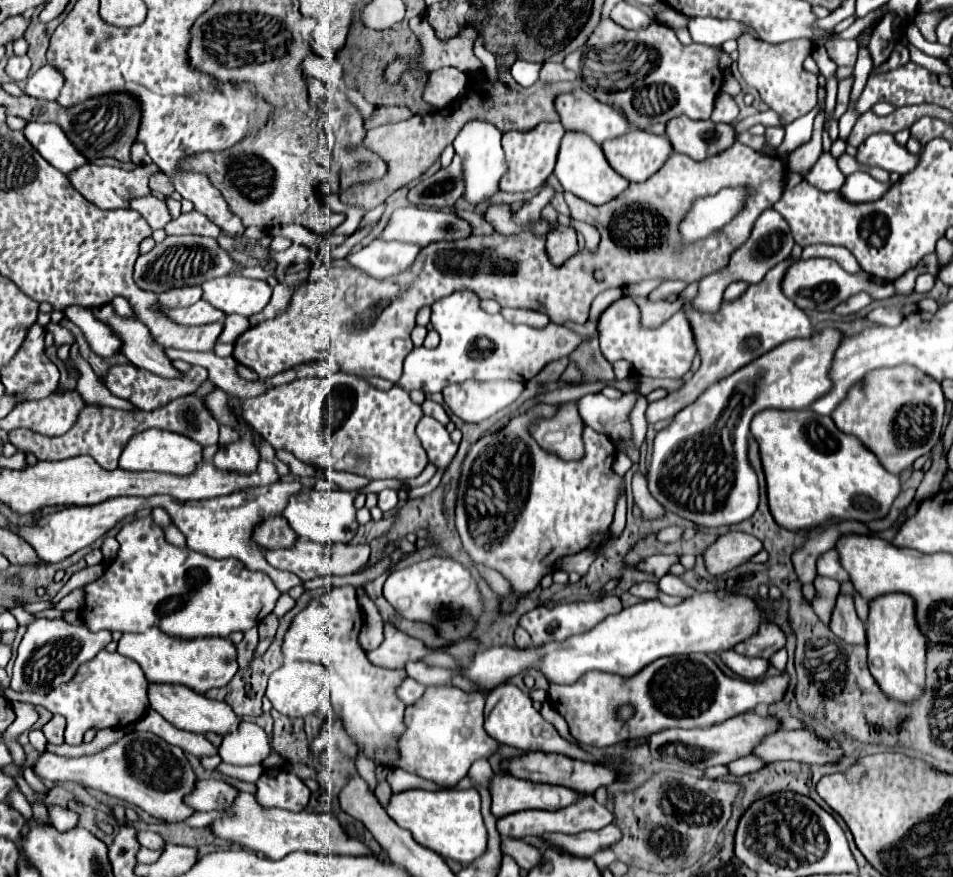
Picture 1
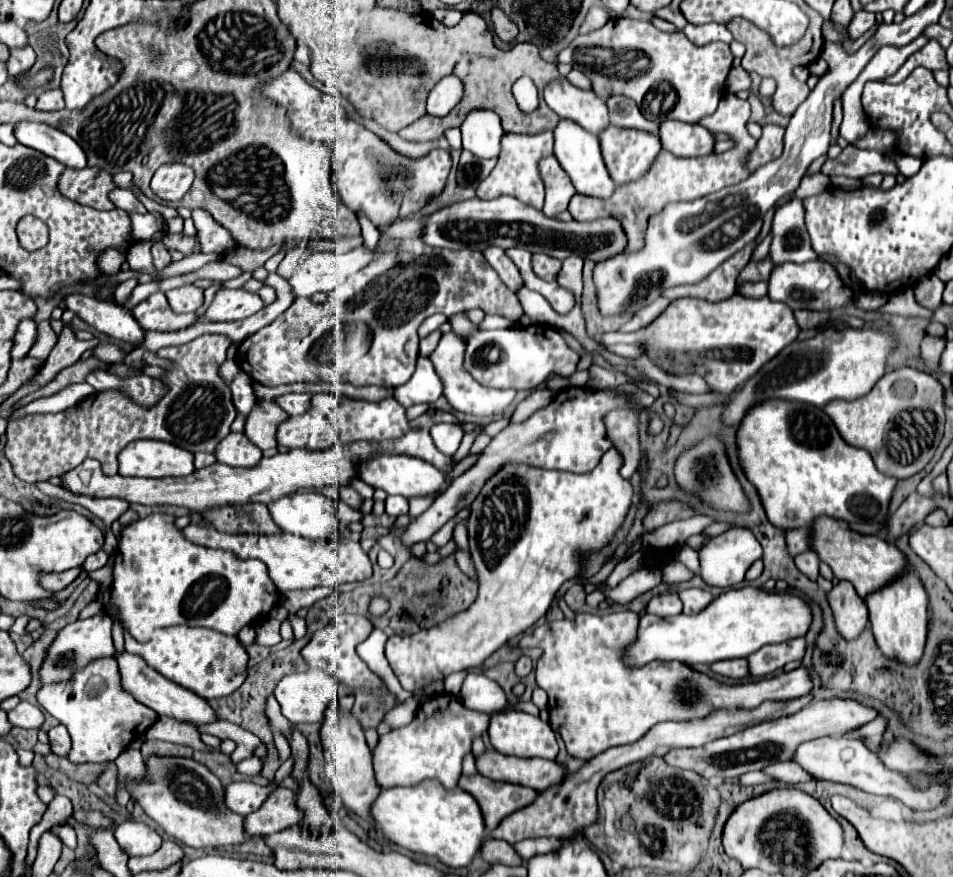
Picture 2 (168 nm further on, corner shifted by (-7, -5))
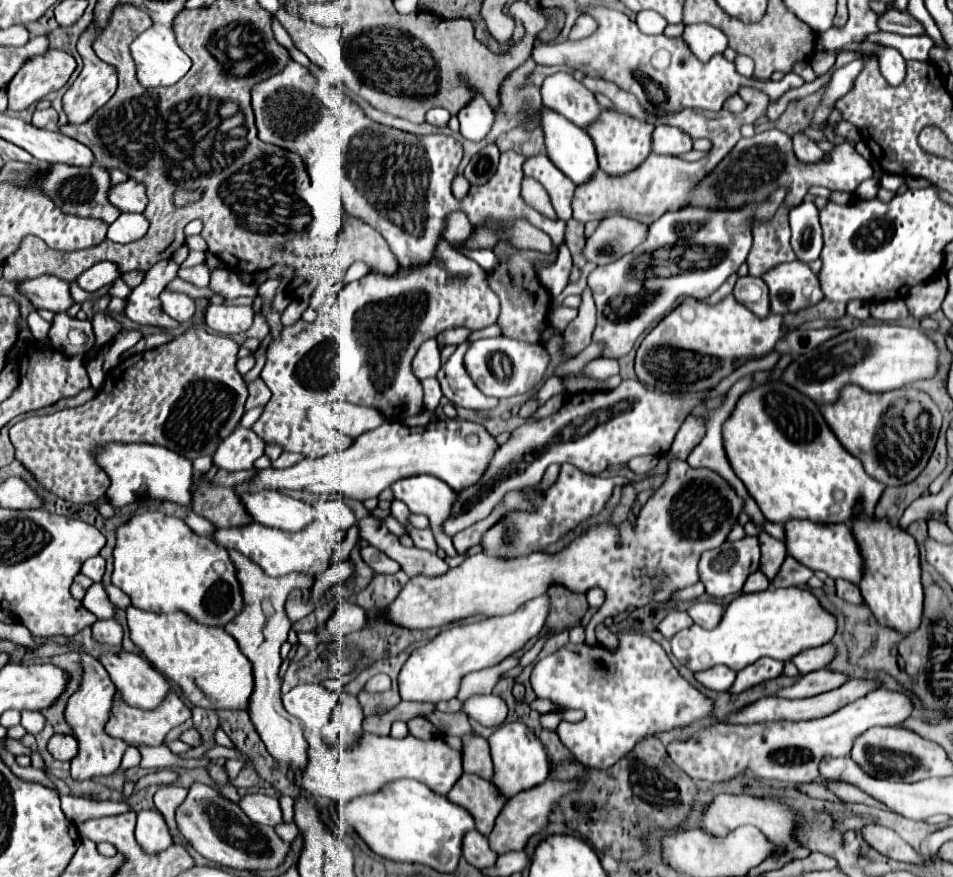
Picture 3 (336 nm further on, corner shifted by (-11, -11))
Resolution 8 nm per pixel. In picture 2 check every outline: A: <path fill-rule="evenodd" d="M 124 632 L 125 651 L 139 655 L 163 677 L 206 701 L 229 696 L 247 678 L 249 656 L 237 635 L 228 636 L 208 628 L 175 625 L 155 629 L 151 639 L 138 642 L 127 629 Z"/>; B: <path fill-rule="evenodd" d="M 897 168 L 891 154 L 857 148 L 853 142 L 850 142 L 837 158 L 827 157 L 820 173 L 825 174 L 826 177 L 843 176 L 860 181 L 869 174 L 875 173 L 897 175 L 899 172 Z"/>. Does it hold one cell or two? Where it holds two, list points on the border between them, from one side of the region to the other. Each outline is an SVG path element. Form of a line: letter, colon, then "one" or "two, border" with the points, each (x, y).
A: one
B: one

